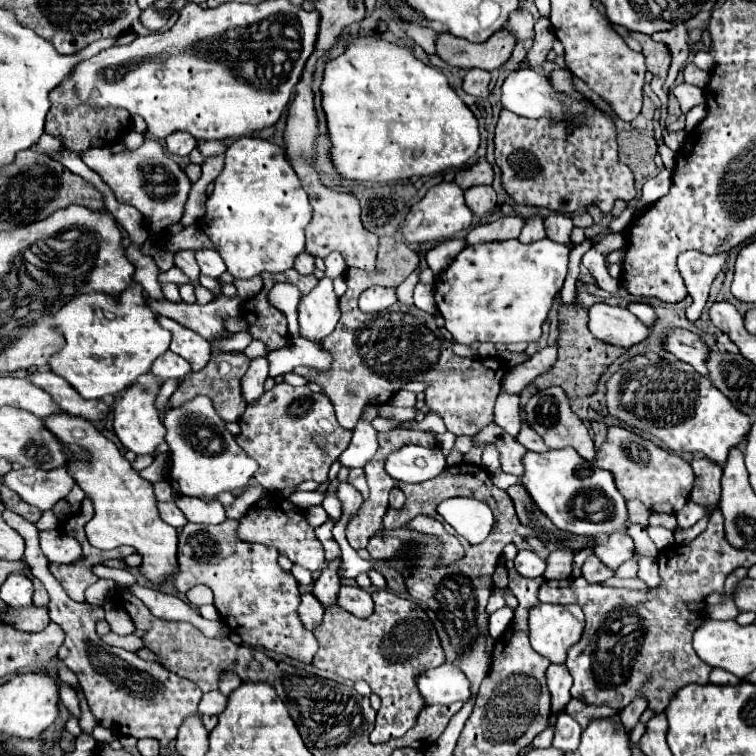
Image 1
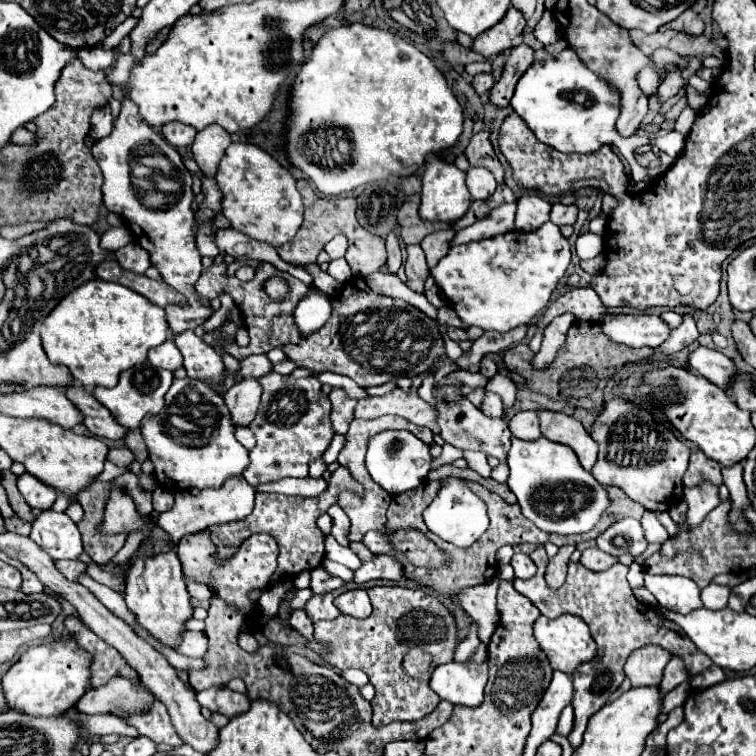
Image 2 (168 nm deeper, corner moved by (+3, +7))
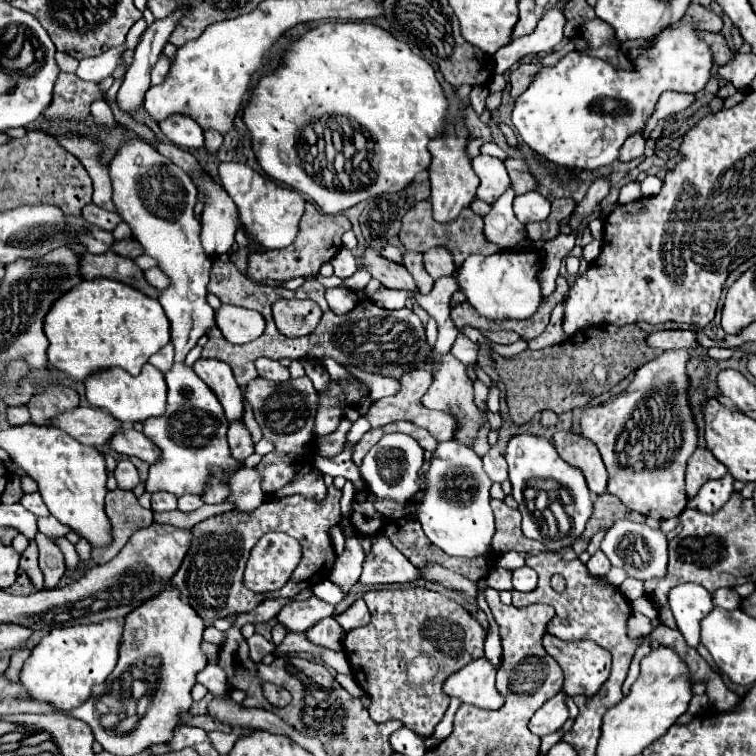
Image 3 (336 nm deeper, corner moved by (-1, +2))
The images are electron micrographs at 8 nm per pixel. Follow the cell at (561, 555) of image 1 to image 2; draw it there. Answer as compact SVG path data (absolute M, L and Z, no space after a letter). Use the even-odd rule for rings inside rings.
M563 546L559 548L559 552L549 560L549 566L547 566L547 574L545 574L545 580L551 588L559 588L565 580L565 574L567 574L567 564L569 564L569 556L573 554L575 546Z

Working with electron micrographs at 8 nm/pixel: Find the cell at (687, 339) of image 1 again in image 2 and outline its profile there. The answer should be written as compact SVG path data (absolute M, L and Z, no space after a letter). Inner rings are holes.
M699 346L689 354L689 366L695 374L711 380L723 390L727 388L731 372L735 370L733 362L725 354L707 346Z

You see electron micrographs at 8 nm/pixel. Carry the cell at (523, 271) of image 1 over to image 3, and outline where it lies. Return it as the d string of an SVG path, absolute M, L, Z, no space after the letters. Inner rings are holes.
M501 251L491 257L471 255L457 271L457 281L467 301L489 319L527 319L541 301L541 287L537 281L541 267L539 251Z

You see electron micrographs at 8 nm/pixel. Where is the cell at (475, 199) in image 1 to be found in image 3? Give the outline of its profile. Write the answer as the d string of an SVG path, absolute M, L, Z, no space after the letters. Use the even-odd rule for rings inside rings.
M479 155L473 159L473 169L481 179L477 197L485 203L493 203L497 197L505 193L507 185L511 185L507 169L501 159L493 159L491 155Z

